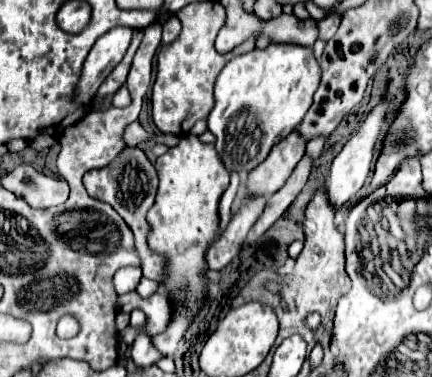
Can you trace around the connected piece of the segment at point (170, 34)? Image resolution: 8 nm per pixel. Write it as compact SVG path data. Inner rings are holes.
M169 16L165 22L163 22L163 40L161 44L171 44L179 38L181 34L181 20L177 20L175 16Z

